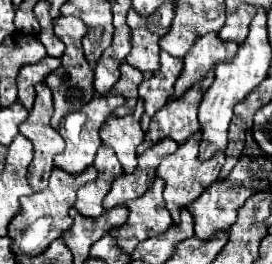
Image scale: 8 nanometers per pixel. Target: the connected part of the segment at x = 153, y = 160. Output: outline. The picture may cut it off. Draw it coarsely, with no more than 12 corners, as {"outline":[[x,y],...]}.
{"outline":[[170,139],[138,157],[132,175],[120,175],[104,211],[138,199],[156,179],[164,157],[178,149]]}

